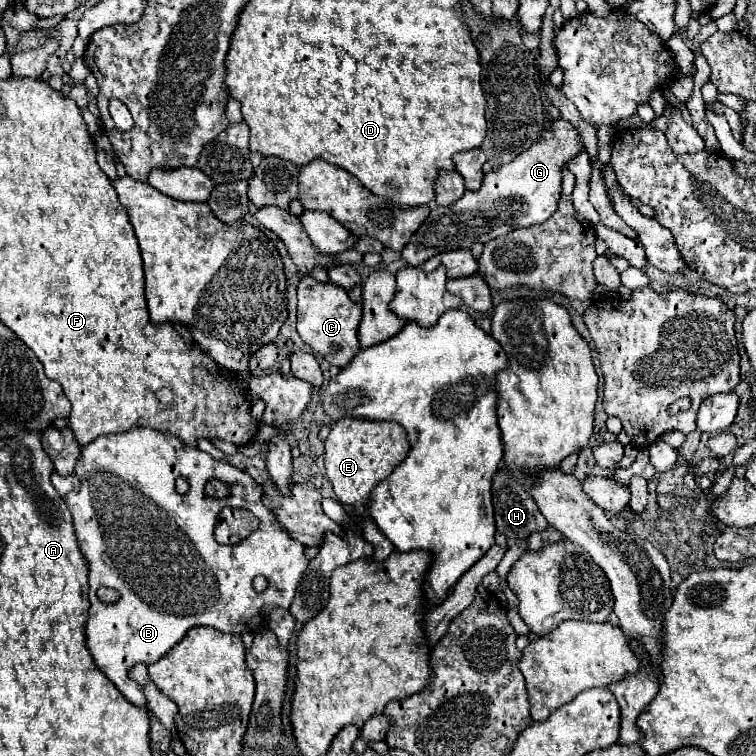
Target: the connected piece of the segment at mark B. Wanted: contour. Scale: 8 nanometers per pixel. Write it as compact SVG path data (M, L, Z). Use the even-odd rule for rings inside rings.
M136 428L134 432L130 430L118 436L100 436L84 446L76 462L76 474L80 478L80 490L70 492L64 500L72 512L80 548L90 562L90 610L84 634L88 638L88 650L100 672L106 674L132 704L146 706L142 688L128 677L128 670L140 662L154 664L160 660L190 628L210 626L228 634L256 634L268 626L268 618L274 608L290 608L300 576L308 566L308 558L304 554L306 548L292 540L286 528L276 520L274 510L262 504L264 490L248 472L238 470L226 460L214 460L210 454L186 446L170 434ZM212 472L220 472L220 478L232 486L232 494L228 498L212 498L204 492ZM176 478L184 478L188 482L190 488L186 494L176 492ZM226 504L248 508L260 520L260 526L234 546L218 544L214 538L218 514ZM256 576L264 576L268 580L268 588L262 594L252 586ZM102 586L116 590L120 598L110 604L102 602L98 598L98 590Z

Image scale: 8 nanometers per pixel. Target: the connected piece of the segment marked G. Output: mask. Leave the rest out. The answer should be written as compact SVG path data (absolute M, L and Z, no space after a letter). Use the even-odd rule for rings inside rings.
M554 120L554 130L544 132L538 142L534 142L512 162L504 164L500 170L488 172L480 190L466 190L464 196L452 206L438 206L432 210L422 222L422 228L404 246L402 258L410 266L420 266L438 252L450 252L456 248L470 250L476 242L486 244L512 230L546 222L558 206L560 170L578 150L582 150L582 138L578 130L566 120Z

